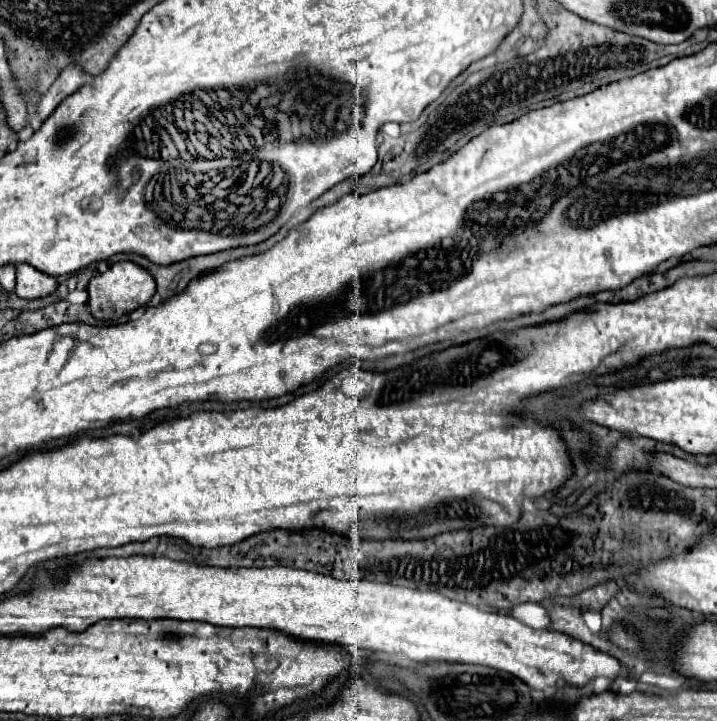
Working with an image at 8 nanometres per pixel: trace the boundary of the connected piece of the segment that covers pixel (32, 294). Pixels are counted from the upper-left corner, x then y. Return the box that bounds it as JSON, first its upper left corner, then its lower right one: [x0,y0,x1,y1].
[15,264,57,300]

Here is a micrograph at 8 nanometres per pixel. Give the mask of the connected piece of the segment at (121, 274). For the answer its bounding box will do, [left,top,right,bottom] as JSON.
[87,262,155,320]

